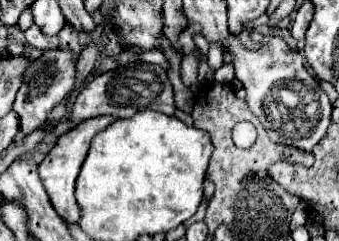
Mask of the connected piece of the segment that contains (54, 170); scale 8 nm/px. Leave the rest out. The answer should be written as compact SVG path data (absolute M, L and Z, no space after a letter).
M104 115L104 117L94 117L94 119L88 119L88 121L82 121L80 125L76 125L68 133L64 133L60 137L60 141L54 145L54 149L46 155L46 159L38 165L40 179L42 179L42 183L44 183L44 187L46 187L48 195L50 195L50 201L52 201L54 209L68 223L78 223L78 219L80 219L78 203L76 203L76 197L74 197L74 187L76 187L76 177L80 173L80 167L82 167L82 163L84 163L84 159L88 155L90 141L94 139L96 133L104 131L112 121L114 121L112 115Z

